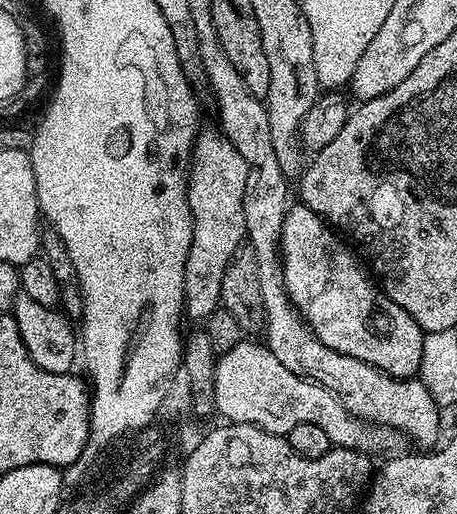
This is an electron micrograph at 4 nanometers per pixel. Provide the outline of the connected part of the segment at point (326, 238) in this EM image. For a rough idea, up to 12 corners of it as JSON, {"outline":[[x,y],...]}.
{"outline":[[317,212],[279,241],[291,303],[325,348],[416,377],[425,331]]}

